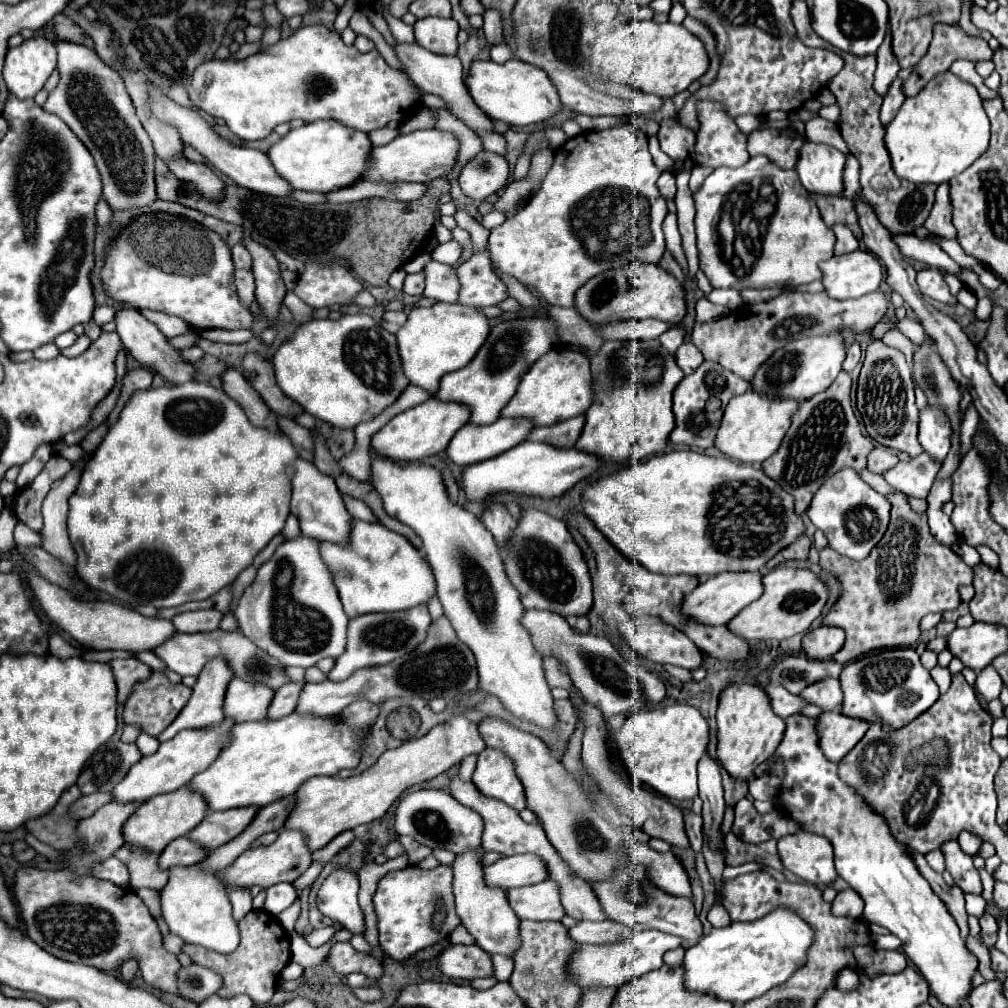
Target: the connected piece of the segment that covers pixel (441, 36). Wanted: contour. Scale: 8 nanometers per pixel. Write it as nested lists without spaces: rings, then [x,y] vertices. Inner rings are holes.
[[[422,18],[414,24],[416,42],[436,54],[454,56],[458,50],[458,22],[452,18]]]

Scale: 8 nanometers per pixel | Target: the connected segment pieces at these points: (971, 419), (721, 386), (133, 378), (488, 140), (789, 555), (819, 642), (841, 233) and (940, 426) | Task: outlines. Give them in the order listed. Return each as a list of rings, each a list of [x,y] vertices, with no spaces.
[[[971,403],[966,409],[962,422],[962,432],[960,432],[960,440],[962,440],[962,450],[960,450],[960,454],[962,454],[962,456],[964,456],[964,452],[968,452],[968,450],[972,448],[972,436],[974,436],[974,432],[976,432],[979,420],[980,416],[973,403]]]
[[[704,360],[696,372],[690,376],[684,376],[682,382],[674,390],[674,416],[676,416],[676,428],[670,434],[670,440],[676,444],[688,444],[698,448],[710,448],[714,446],[716,428],[720,424],[720,416],[724,412],[724,406],[730,402],[732,396],[744,394],[750,388],[744,378],[736,376],[734,372],[728,372],[718,362]]]
[[[134,368],[134,370],[128,370],[128,372],[126,372],[126,376],[122,378],[122,382],[124,382],[124,384],[122,384],[122,392],[120,392],[120,396],[118,396],[116,406],[112,408],[112,412],[110,412],[110,416],[108,416],[108,424],[114,424],[114,422],[116,422],[118,414],[122,412],[124,404],[128,402],[130,394],[132,394],[134,390],[148,390],[148,388],[152,386],[152,378],[154,378],[154,372],[148,370],[148,368]]]
[[[484,134],[482,136],[482,142],[484,142],[484,148],[490,150],[490,152],[496,152],[496,154],[506,154],[506,140],[502,134]]]
[[[808,536],[800,538],[796,544],[790,544],[788,548],[784,548],[782,554],[778,554],[778,562],[782,562],[782,560],[808,560],[810,544],[812,544],[812,540]]]
[[[818,626],[804,634],[802,650],[812,660],[828,660],[844,646],[844,630],[834,626]]]
[[[836,226],[836,228],[834,228],[834,234],[836,234],[836,238],[838,238],[836,248],[834,248],[836,254],[848,254],[848,252],[854,252],[854,250],[860,248],[860,242],[852,236],[852,232],[850,232],[848,228]]]
[[[926,408],[920,412],[920,432],[918,440],[928,456],[940,464],[944,456],[948,454],[950,440],[948,436],[952,430],[948,428],[948,418],[938,408]]]

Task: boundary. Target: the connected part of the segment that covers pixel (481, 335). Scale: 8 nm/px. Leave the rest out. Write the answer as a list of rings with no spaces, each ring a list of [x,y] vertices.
[[[436,302],[430,308],[414,306],[408,314],[408,322],[396,334],[404,374],[408,376],[410,384],[422,386],[434,394],[444,374],[464,368],[474,358],[474,354],[486,342],[488,332],[490,332],[488,318],[474,306],[448,302]]]

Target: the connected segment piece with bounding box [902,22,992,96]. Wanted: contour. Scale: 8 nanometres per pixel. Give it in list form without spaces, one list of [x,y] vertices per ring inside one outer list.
[[[938,22],[934,26],[934,38],[930,42],[930,48],[928,48],[928,54],[914,66],[910,78],[902,84],[902,92],[904,96],[914,96],[916,92],[920,92],[920,88],[924,88],[924,84],[928,84],[928,80],[932,80],[932,76],[940,74],[940,72],[946,72],[954,60],[958,58],[966,58],[966,60],[972,60],[972,62],[978,62],[978,60],[990,60],[992,54],[990,54],[990,46],[986,40],[980,40],[980,38],[970,38],[964,34],[964,30],[956,24],[942,24]]]

